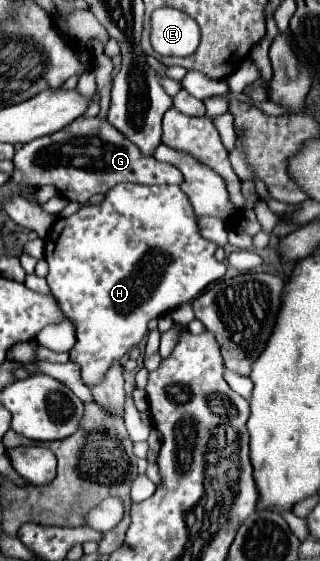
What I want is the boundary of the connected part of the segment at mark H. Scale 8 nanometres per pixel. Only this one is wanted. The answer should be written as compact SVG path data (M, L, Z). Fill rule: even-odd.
M120 183L106 193L100 205L84 205L68 219L60 217L50 227L44 243L50 265L46 281L62 313L74 325L76 343L68 355L80 367L80 377L86 387L98 385L106 371L144 339L152 319L170 313L180 303L196 299L212 281L226 273L226 263L214 257L218 245L200 235L192 203L178 185L148 187Z

